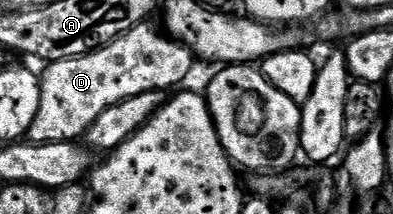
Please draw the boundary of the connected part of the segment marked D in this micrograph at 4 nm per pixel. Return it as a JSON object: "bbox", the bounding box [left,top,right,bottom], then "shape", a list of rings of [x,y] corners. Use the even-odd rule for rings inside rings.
{"bbox":[28,24,195,144],"shape":[[[153,24],[131,28],[123,36],[78,58],[48,63],[40,75],[41,103],[29,128],[28,141],[39,144],[77,142],[111,104],[143,96],[143,92],[172,91],[193,70],[195,55]]]}

